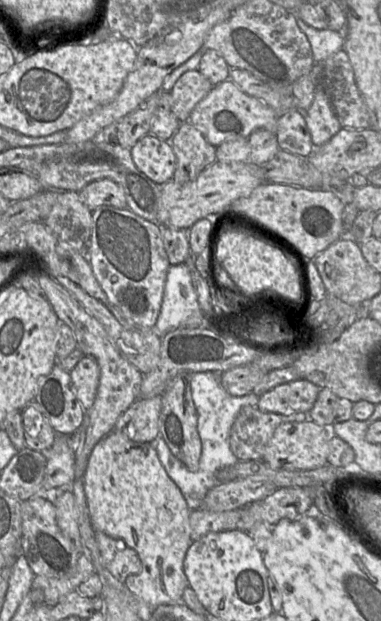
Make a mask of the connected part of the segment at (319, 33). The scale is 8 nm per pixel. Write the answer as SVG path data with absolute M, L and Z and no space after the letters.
M299 17L297 24L310 42L315 63L322 63L330 55L343 49L345 44L343 32L314 28Z

